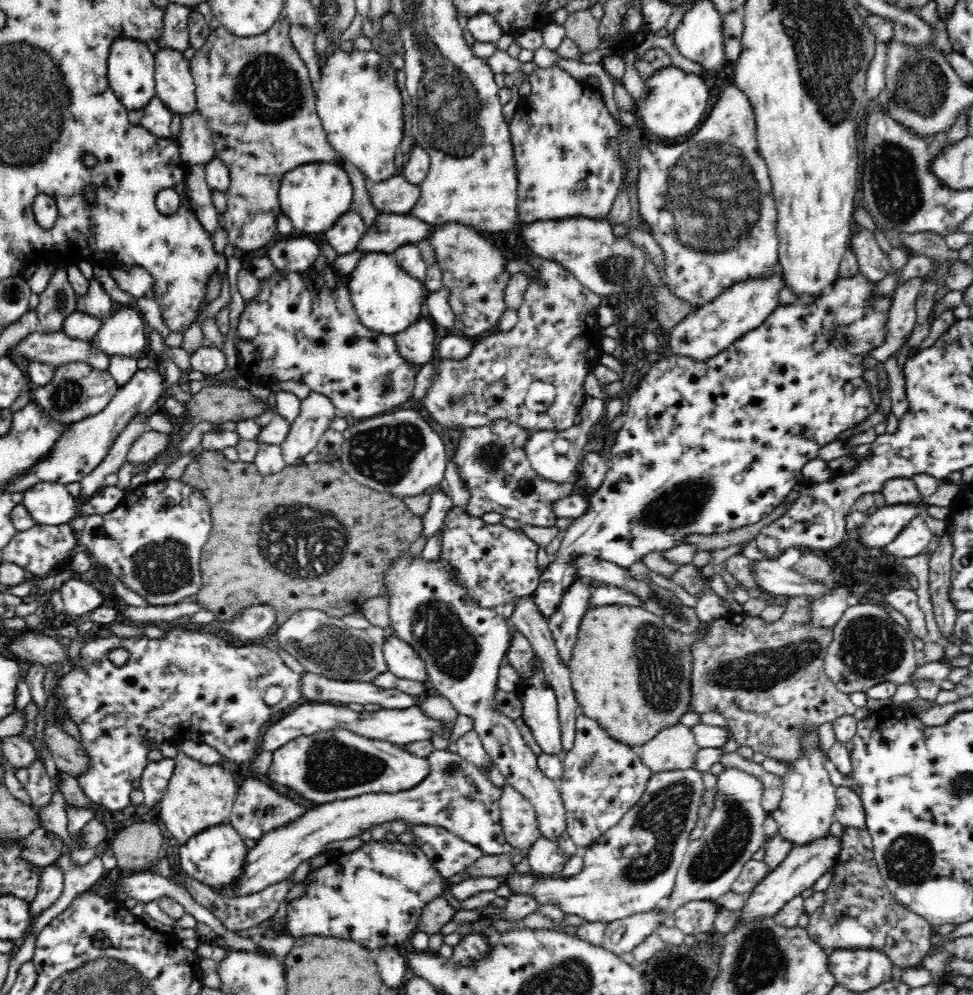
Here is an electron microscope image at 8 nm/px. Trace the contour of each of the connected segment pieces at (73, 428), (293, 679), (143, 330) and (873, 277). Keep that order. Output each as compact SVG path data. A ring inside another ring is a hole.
M153 367L138 369L132 378L115 392L104 410L72 423L51 446L46 456L37 460L27 471L13 476L1 493L24 492L38 482L58 482L67 485L82 480L106 458L114 440L120 436L120 432L134 416L138 416L140 412L146 413L154 406L154 402L161 402L162 392L166 389L164 380L164 370L160 372L158 368Z
M166 629L163 638L152 639L146 636L143 637L117 637L105 631L95 631L92 637L90 637L80 653L81 664L76 668L62 671L58 676L58 682L56 684L56 697L58 697L58 703L62 703L68 711L71 720L78 726L80 731L80 743L84 747L84 752L90 759L88 764L88 770L84 774L78 776L78 783L83 789L83 792L88 796L96 806L103 806L107 810L113 810L117 813L122 813L124 808L132 806L132 800L130 799L130 793L136 789L136 782L138 782L140 775L142 774L145 766L150 762L146 756L148 752L152 750L151 744L154 743L166 743L172 746L180 745L184 741L196 741L197 743L206 743L208 746L215 748L220 754L226 756L227 760L238 764L244 764L245 762L251 762L251 760L260 752L259 742L263 735L266 724L270 722L270 718L274 714L278 714L280 710L286 710L288 706L296 704L296 702L302 702L302 693L299 680L301 675L294 672L286 664L284 664L282 658L278 655L278 652L266 648L266 646L233 646L225 642L221 635L212 633L206 633L205 631L198 629ZM116 648L124 648L130 652L130 660L124 663L122 666L114 666L108 658L108 654ZM270 686L280 686L284 690L283 698L275 705L268 705L264 701L264 694Z
M137 304L117 306L92 338L92 345L112 355L138 357L147 349L148 326Z
M857 228L851 236L849 246L859 264L859 272L870 282L877 283L888 276L892 269L889 255L880 249L873 232Z

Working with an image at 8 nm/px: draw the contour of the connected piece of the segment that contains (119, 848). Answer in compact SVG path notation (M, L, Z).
M129 819L126 827L112 838L110 846L118 866L141 871L160 856L162 842L164 838L156 823Z

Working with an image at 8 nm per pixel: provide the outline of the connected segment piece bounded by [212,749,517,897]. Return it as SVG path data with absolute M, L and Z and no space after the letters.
M435 749L434 752L430 752L427 759L430 769L428 776L410 790L390 794L369 793L356 796L356 798L333 800L326 804L313 805L296 820L264 833L264 836L257 840L255 846L248 850L246 864L242 868L242 876L232 886L212 889L222 897L241 897L260 892L264 890L264 887L286 880L304 860L315 857L322 852L326 844L338 842L338 840L348 840L348 838L354 838L354 836L360 838L363 831L371 830L372 826L388 824L393 820L400 820L400 818L403 818L407 826L440 826L446 828L454 836L480 847L484 855L507 854L517 851L506 842L502 823L499 821L499 800L501 799L502 788L495 786L475 764L468 762L456 752Z

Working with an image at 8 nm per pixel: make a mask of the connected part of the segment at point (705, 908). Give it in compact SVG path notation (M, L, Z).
M691 900L685 902L673 912L675 926L684 934L708 932L714 926L714 920L721 908L711 900Z

